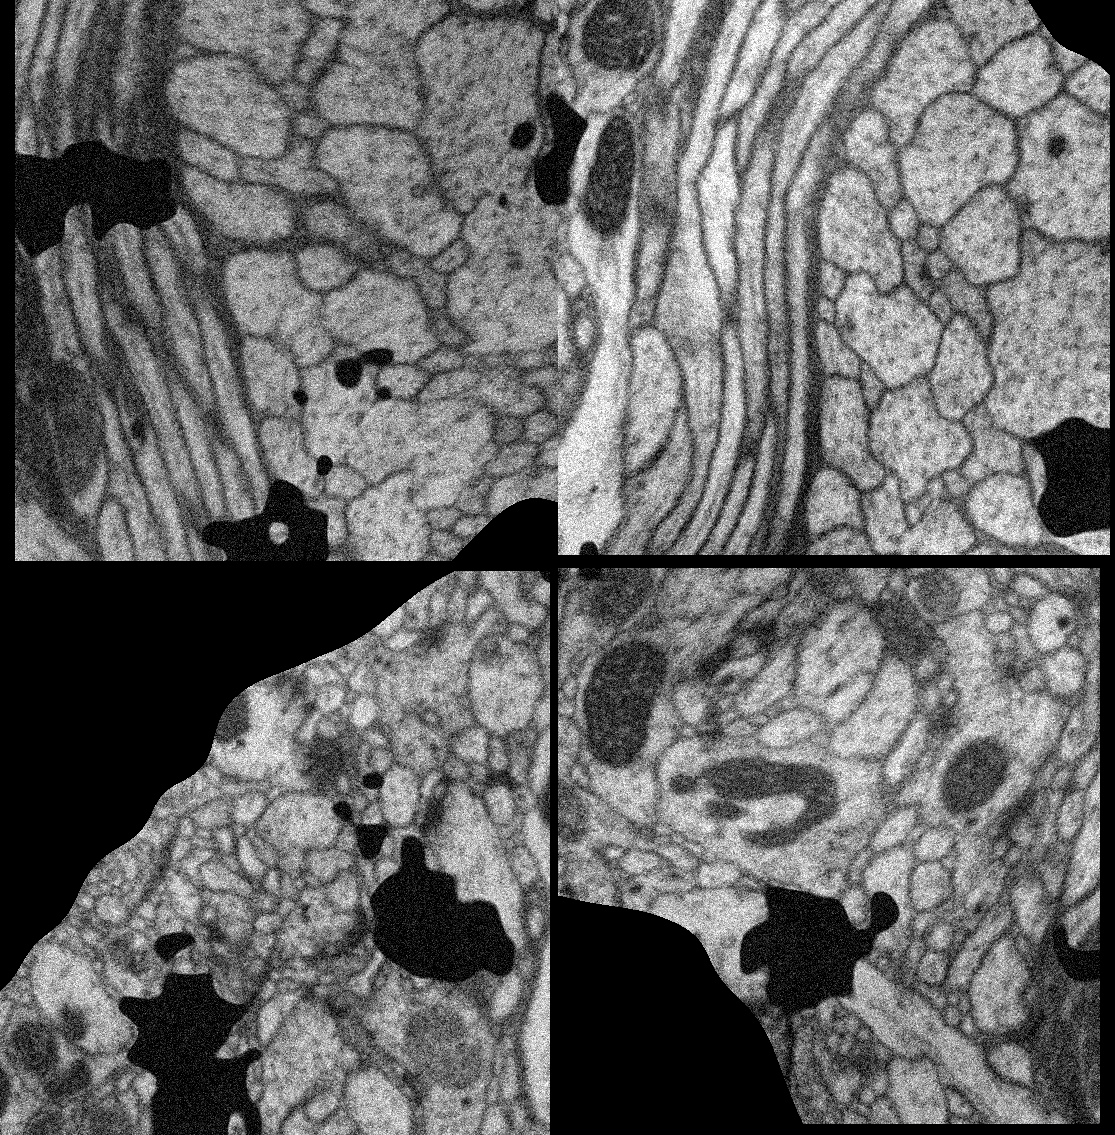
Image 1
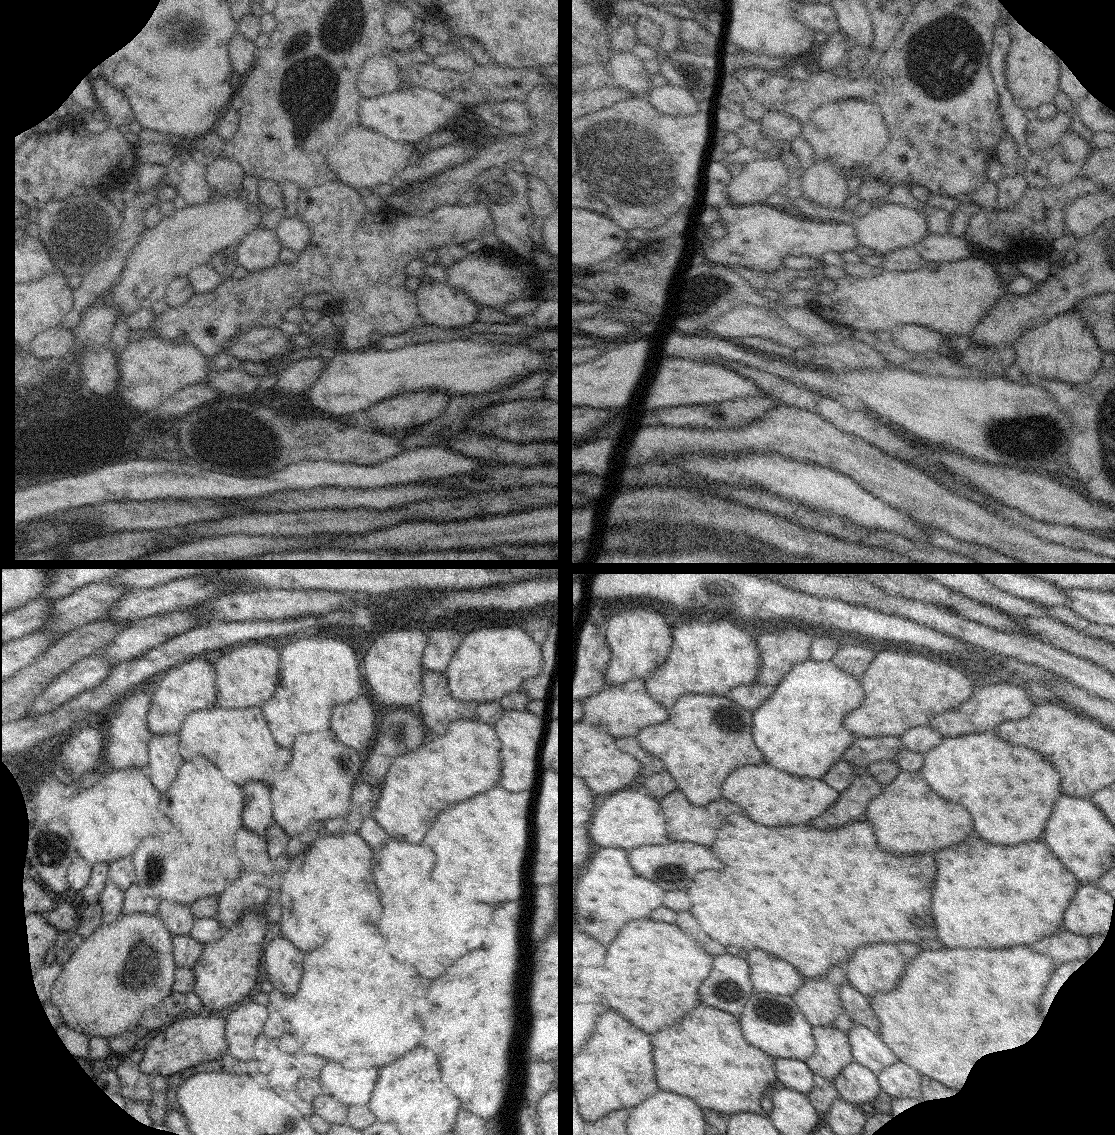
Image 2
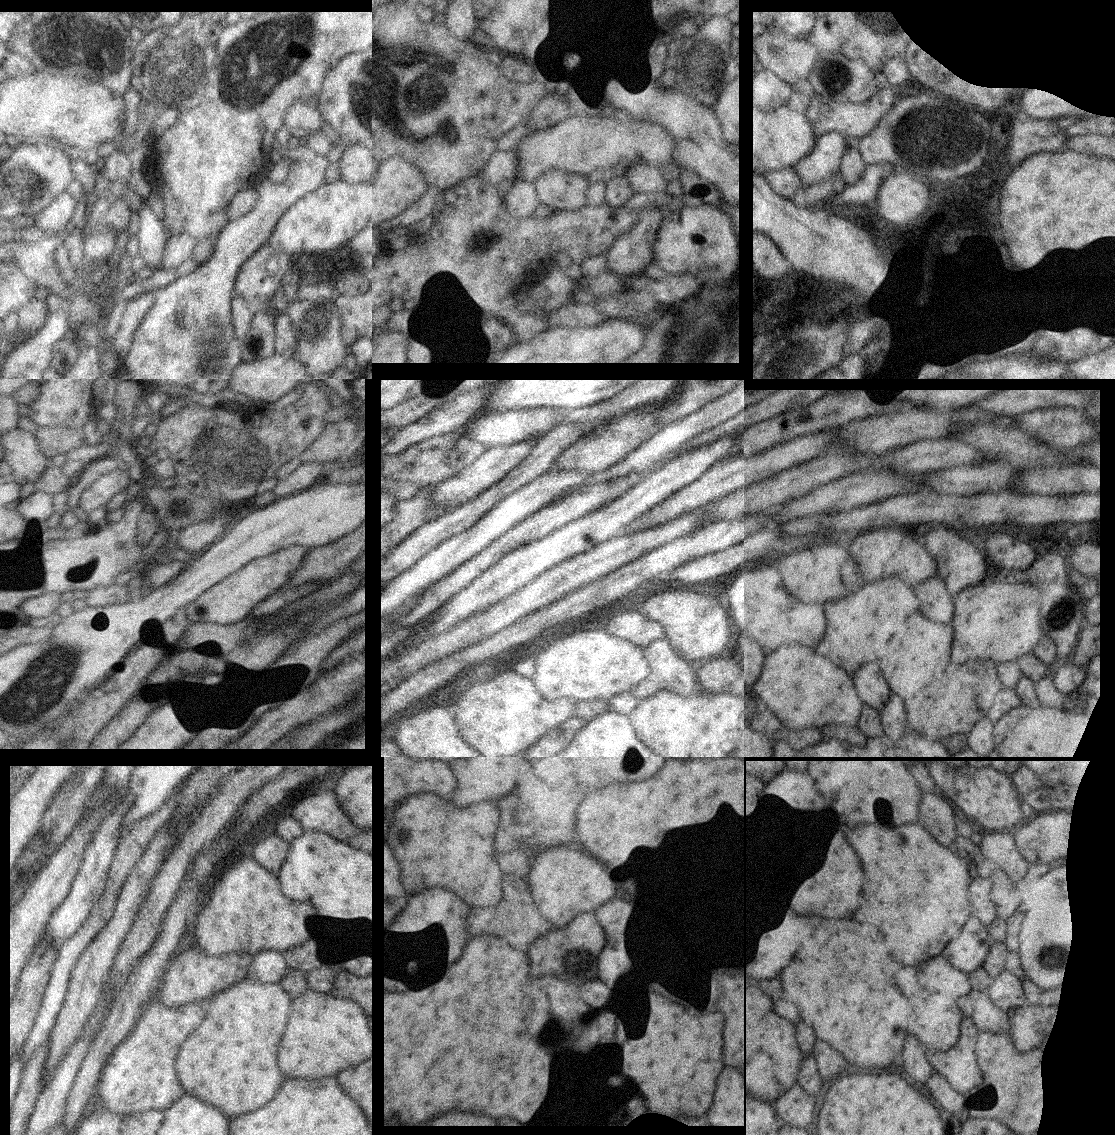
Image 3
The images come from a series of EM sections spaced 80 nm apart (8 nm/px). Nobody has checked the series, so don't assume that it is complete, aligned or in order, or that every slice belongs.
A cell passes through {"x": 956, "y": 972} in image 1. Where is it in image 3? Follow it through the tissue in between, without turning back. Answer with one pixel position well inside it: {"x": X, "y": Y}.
{"x": 628, "y": 255}

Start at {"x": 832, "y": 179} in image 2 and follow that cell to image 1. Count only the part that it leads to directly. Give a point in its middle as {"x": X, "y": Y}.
{"x": 322, "y": 865}

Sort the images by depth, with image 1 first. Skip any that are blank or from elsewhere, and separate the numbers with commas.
1, 3, 2

